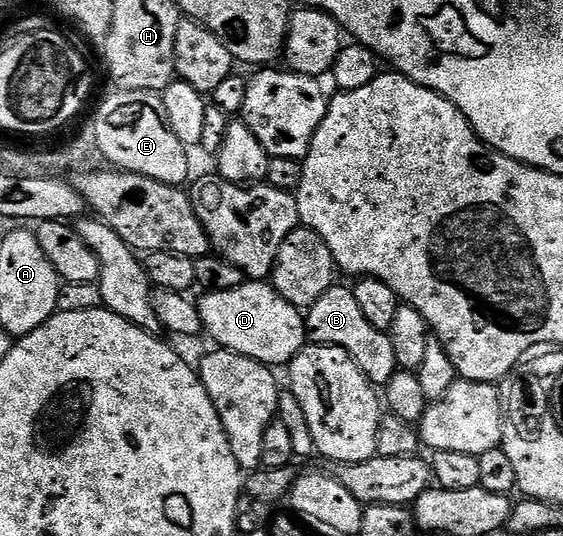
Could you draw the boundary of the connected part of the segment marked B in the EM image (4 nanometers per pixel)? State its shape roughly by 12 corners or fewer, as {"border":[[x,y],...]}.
{"border":[[347,285],[307,307],[306,334],[342,348],[377,388],[398,373],[394,344]]}

